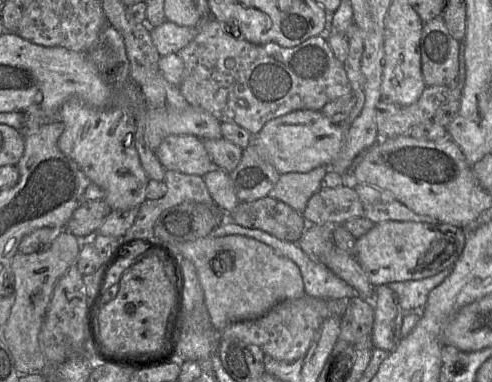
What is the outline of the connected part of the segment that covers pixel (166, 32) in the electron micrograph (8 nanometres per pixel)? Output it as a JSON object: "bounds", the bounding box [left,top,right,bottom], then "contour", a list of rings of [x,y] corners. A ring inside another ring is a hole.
{"bounds":[150,21,199,57],"contour":[[[165,21],[160,26],[150,29],[151,41],[160,57],[177,53],[188,45],[196,36],[199,26],[179,26]]]}

